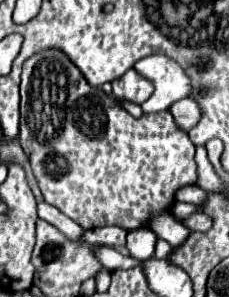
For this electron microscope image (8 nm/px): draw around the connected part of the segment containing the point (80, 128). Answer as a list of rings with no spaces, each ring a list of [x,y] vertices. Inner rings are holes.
[[[60,49],[40,51],[24,61],[20,97],[18,137],[30,159],[44,201],[60,209],[82,229],[116,225],[126,231],[134,231],[148,227],[154,215],[172,209],[178,189],[196,185],[196,147],[176,125],[172,113],[158,111],[132,117],[116,99],[106,95],[102,89],[90,87],[80,69],[72,65]]]

